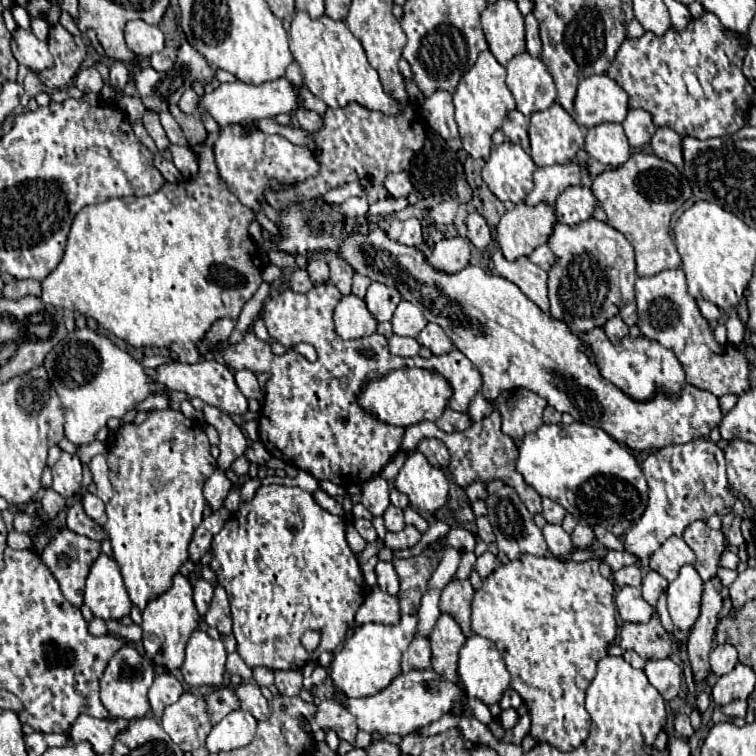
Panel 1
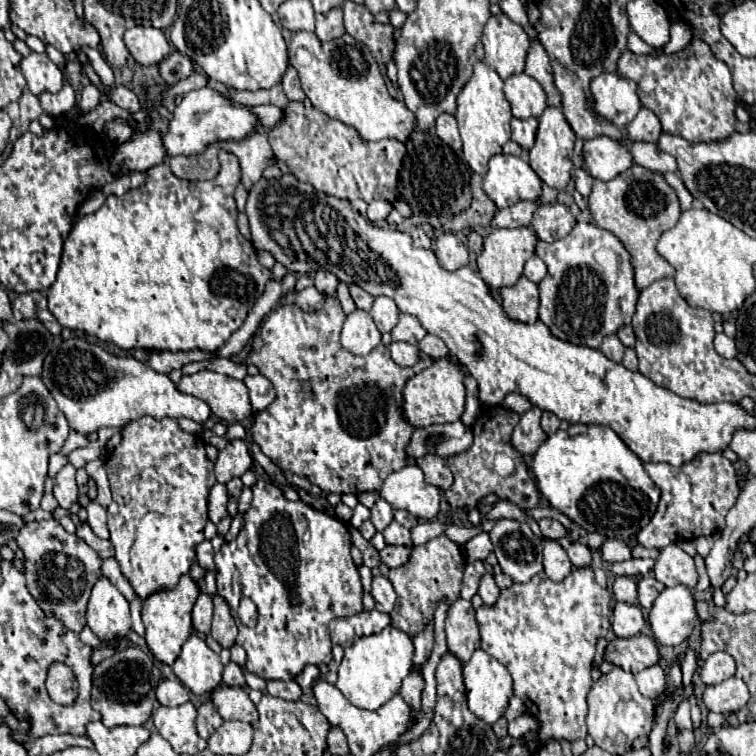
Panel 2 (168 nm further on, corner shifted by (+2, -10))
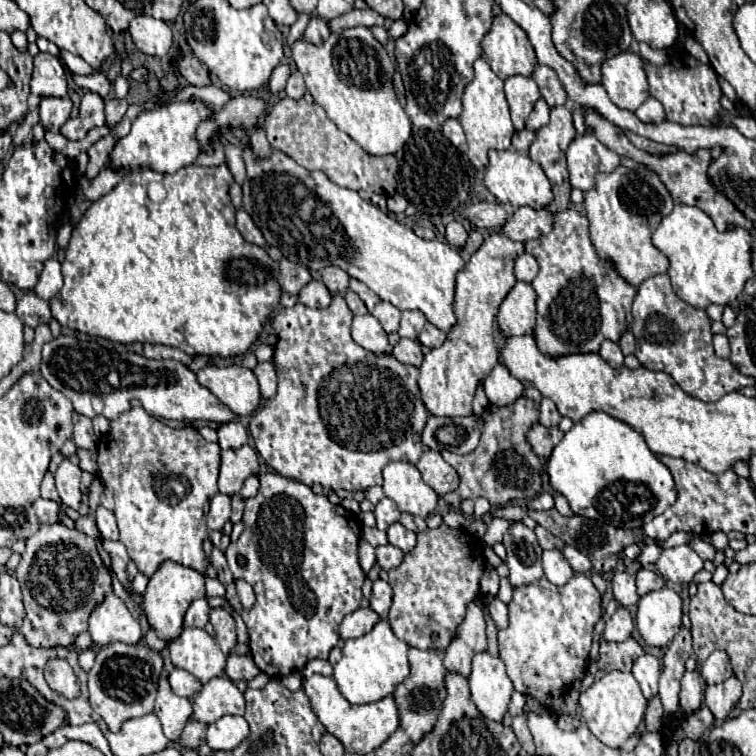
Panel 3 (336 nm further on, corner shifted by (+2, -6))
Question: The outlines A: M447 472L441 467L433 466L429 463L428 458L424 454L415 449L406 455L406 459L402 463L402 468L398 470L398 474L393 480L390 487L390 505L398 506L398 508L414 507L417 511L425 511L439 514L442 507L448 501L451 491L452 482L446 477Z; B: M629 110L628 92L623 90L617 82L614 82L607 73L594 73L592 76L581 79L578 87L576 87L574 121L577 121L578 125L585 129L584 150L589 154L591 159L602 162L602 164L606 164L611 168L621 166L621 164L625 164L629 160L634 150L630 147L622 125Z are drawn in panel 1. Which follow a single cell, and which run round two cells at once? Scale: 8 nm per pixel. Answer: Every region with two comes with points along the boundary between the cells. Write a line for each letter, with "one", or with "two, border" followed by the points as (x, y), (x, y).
A: two, border (391, 486), (406, 496), (410, 506)
B: two, border (621, 123), (601, 122), (585, 130)

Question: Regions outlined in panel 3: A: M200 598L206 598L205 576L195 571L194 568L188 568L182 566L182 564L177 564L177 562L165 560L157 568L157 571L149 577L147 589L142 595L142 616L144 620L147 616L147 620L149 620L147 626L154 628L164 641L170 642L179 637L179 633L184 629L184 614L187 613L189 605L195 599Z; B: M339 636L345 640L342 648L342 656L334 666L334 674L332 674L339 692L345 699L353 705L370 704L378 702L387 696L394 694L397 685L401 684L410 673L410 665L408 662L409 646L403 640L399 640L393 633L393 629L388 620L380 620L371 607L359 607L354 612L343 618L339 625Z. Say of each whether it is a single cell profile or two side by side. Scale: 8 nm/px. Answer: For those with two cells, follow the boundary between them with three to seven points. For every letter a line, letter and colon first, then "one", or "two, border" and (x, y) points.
A: one
B: two, border (379, 618), (369, 631), (345, 641)

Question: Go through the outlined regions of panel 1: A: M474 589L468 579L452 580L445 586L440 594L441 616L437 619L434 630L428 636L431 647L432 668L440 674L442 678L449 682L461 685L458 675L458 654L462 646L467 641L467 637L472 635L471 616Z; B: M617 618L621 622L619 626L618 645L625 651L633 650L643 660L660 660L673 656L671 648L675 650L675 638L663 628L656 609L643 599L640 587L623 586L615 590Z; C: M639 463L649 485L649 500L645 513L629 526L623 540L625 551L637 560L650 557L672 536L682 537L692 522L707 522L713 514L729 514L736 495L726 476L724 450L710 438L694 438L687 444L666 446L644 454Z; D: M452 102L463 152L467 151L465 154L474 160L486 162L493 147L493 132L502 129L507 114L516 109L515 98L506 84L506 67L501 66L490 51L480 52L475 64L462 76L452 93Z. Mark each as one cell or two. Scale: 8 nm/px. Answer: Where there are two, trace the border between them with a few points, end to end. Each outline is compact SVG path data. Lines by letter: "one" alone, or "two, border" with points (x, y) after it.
A: two, border (442, 613), (448, 613), (466, 637)
B: two, border (655, 614), (646, 622), (621, 623)
C: one
D: one

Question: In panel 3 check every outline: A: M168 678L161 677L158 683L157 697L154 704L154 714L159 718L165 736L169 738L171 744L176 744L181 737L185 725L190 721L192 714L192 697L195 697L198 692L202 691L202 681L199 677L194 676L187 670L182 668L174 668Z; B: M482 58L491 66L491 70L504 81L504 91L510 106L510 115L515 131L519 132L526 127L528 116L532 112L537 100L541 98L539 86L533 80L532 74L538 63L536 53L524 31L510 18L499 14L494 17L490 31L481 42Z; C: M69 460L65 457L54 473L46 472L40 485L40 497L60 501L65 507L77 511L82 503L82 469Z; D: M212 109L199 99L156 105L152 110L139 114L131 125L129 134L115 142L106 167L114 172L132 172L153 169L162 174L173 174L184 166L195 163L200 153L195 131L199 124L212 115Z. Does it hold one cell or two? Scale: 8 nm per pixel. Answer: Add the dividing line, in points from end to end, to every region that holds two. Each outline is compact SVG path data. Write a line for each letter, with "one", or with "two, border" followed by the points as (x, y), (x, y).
A: two, border (168, 678), (168, 684), (175, 693), (191, 699)
B: two, border (531, 77), (516, 74), (511, 75), (504, 81)
C: two, border (54, 473), (55, 488), (60, 500)
D: one

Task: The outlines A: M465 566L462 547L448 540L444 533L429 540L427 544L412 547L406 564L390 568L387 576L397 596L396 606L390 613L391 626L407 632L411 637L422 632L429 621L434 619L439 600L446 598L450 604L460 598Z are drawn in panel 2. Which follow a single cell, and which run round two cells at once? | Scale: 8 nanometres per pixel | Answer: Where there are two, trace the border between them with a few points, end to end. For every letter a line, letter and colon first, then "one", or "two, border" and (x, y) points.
A: one

